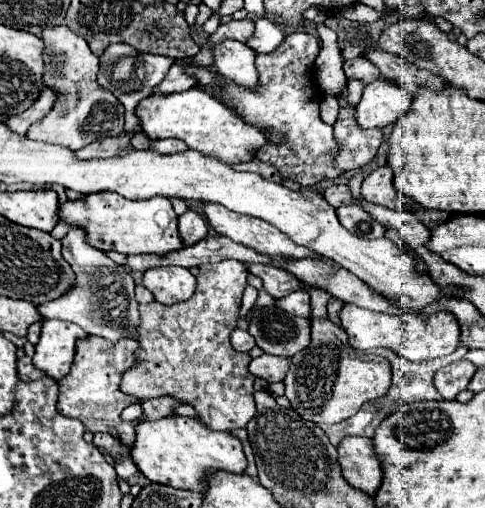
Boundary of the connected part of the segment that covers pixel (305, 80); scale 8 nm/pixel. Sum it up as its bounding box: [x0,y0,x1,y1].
[184,33,340,187]

